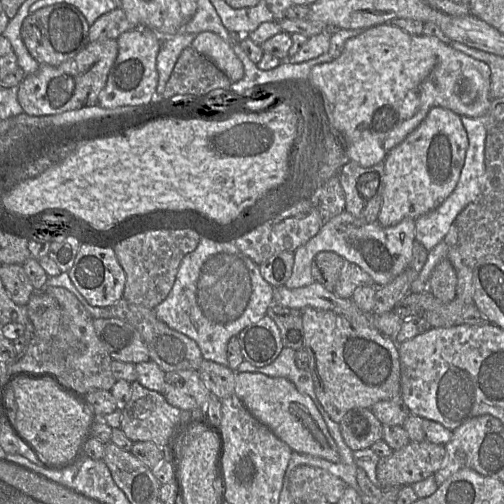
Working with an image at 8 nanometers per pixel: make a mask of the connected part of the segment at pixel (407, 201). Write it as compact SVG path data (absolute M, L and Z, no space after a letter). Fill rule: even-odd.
M433 107L425 119L384 160L384 190L377 222L383 227L398 224L405 218L418 217L436 209L455 189L469 146L461 116Z

